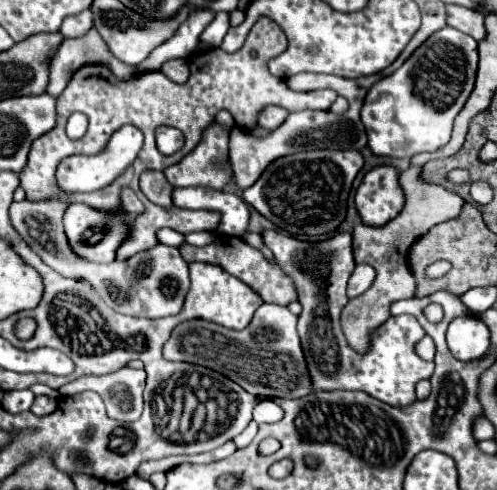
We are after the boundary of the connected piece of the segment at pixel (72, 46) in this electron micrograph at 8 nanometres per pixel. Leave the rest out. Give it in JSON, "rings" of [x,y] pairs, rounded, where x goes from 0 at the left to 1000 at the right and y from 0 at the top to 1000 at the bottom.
{"rings":[[[185,55],[171,76],[131,80],[119,92],[99,133],[95,190],[107,198],[119,198],[139,169],[139,153],[175,129],[215,133],[227,149],[235,149],[237,161],[262,161],[268,149],[280,149],[276,137],[256,135],[231,118],[197,63]]]}

